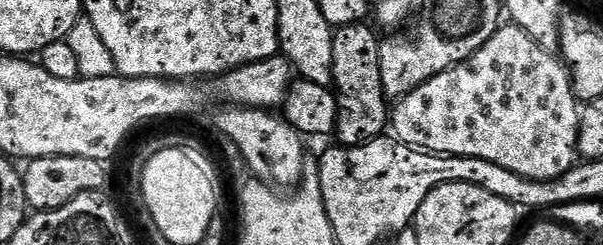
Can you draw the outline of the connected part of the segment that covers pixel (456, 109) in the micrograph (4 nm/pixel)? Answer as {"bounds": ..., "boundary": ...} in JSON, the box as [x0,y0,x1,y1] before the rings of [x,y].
{"bounds":[392,24,580,182],"boundary":[[[503,24],[498,31],[468,60],[432,76],[420,88],[397,99],[392,110],[392,134],[413,150],[447,156],[476,156],[492,160],[508,172],[516,172],[534,182],[548,182],[567,174],[579,161],[578,129],[580,103],[570,83],[570,72],[551,51],[540,48],[526,30]]]}

